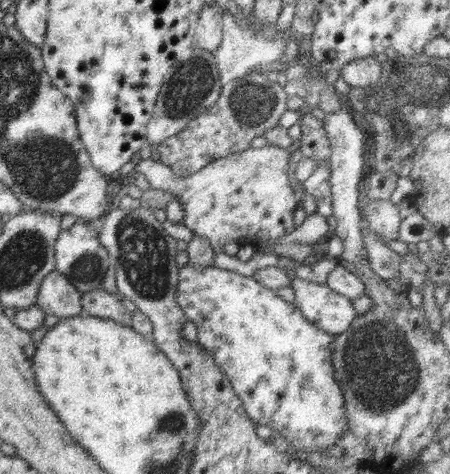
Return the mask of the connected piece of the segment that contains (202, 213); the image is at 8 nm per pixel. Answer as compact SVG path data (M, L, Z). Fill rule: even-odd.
M267 144L263 148L248 148L213 160L190 176L178 176L170 167L153 159L140 159L135 171L142 184L167 190L178 197L184 210L183 224L193 234L208 240L218 254L224 252L224 245L232 240L255 245L260 240L280 238L295 229L293 212L300 199L288 180L295 155L294 149Z

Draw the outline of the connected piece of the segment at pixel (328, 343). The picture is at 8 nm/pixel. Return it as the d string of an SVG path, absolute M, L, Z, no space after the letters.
M190 262L179 268L178 284L176 287L176 300L180 305L182 312L186 315L188 321L193 322L197 326L197 346L203 346L208 353L212 354L218 368L228 377L234 392L242 401L243 407L247 415L257 425L266 425L281 433L281 435L299 451L300 457L306 452L325 452L331 449L338 439L347 431L345 425L346 409L344 408L344 400L342 400L342 389L336 382L334 376L334 367L332 364L332 352L334 352L335 335L320 330L316 325L312 324L301 312L294 306L277 295L275 290L266 288L253 277L243 276L233 271L220 269L215 264L207 267L195 267Z

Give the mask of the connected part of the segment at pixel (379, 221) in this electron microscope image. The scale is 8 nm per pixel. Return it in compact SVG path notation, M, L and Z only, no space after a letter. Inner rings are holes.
M366 196L360 200L359 208L374 232L388 240L397 239L401 221L397 205L389 199L370 201L370 198Z

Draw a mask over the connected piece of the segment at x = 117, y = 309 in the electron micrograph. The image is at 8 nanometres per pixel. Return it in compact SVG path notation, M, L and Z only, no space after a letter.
M104 289L81 293L81 307L83 313L90 316L110 319L129 327L132 324L132 312L122 305L121 300Z

